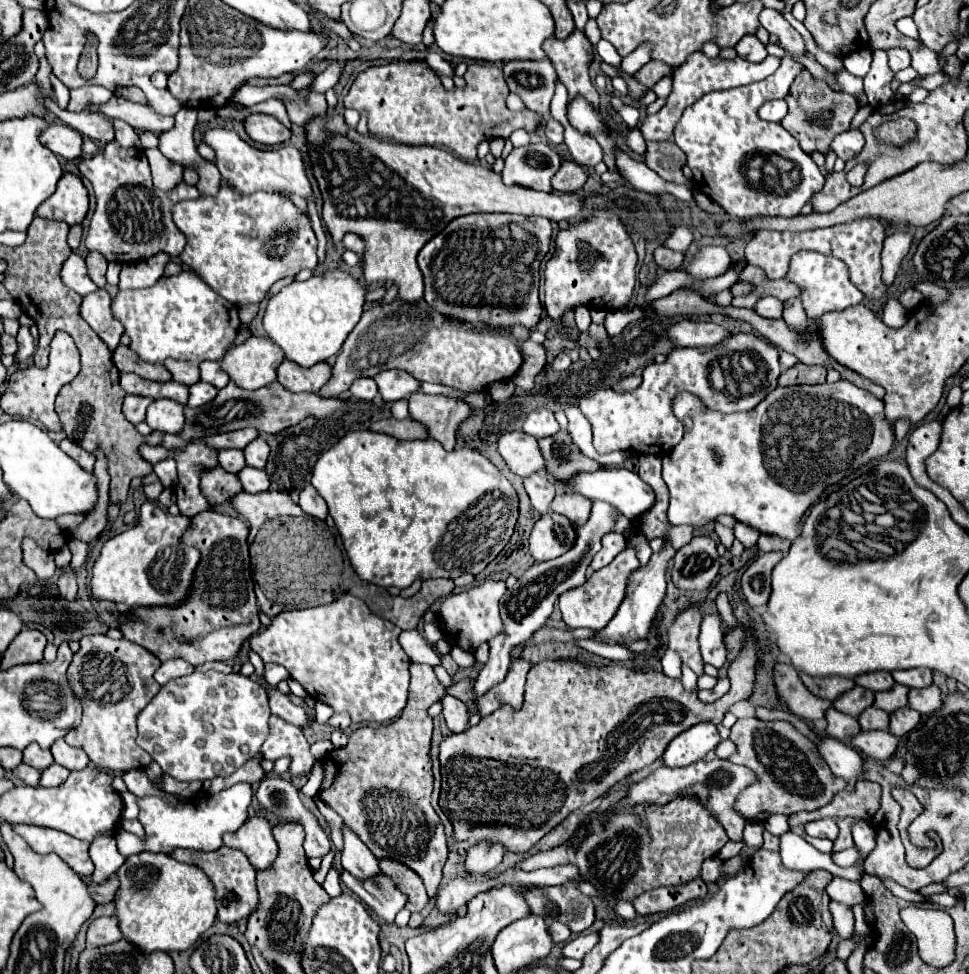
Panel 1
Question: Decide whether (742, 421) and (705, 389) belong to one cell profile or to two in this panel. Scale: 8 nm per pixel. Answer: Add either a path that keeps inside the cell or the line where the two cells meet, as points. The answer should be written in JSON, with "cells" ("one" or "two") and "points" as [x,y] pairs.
{"cells":"two","points":[[673,412],[672,404],[676,396],[682,392],[696,395],[706,408],[723,413],[752,410],[752,408],[755,408],[764,398],[771,394]]}

